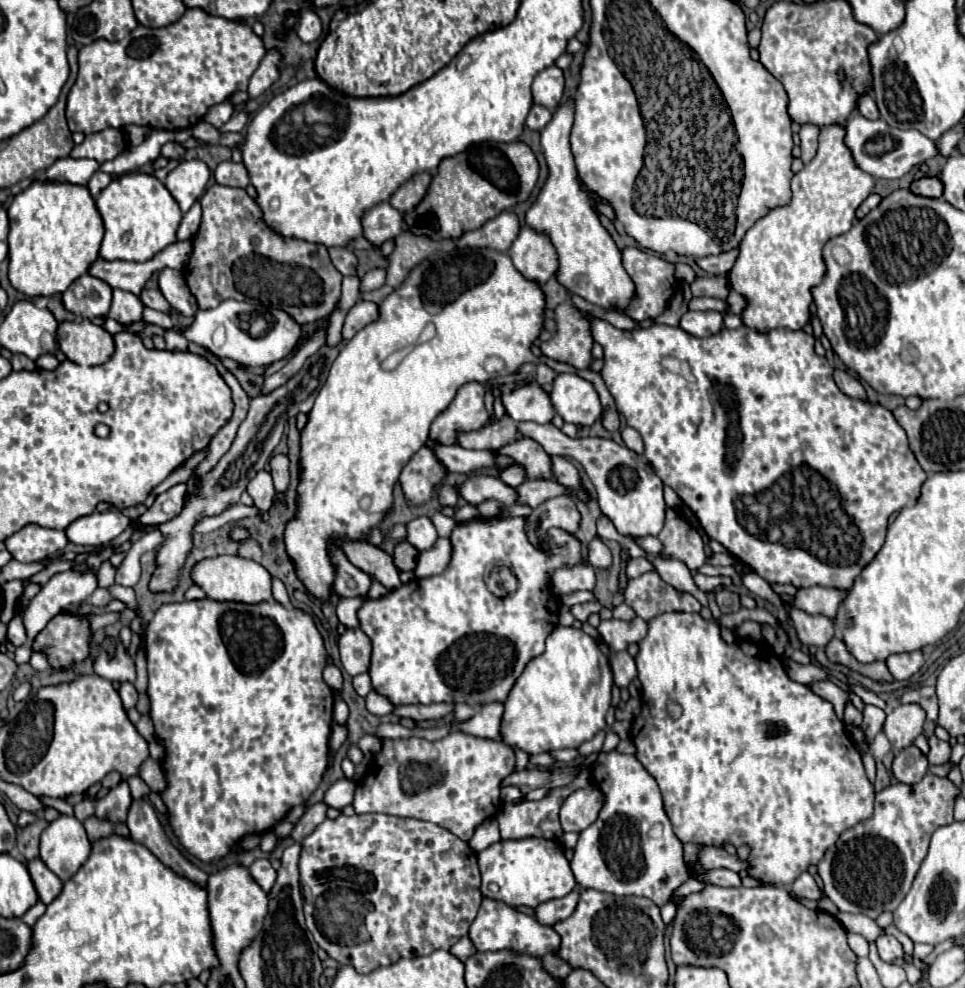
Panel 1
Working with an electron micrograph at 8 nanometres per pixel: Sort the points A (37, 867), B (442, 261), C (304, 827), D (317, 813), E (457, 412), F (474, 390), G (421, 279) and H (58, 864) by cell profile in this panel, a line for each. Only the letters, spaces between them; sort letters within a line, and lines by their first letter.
A
B G
C D
E F
H

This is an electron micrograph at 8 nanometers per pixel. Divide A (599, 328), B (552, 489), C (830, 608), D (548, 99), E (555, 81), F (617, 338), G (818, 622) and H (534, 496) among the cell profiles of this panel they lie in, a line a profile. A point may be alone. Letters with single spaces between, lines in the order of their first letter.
A F
B H
C
D E
G

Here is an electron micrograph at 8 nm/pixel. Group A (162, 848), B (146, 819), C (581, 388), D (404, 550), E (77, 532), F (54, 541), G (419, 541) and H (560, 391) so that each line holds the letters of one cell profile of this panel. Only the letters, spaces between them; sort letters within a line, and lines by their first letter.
A B
C H
D
E
F
G

